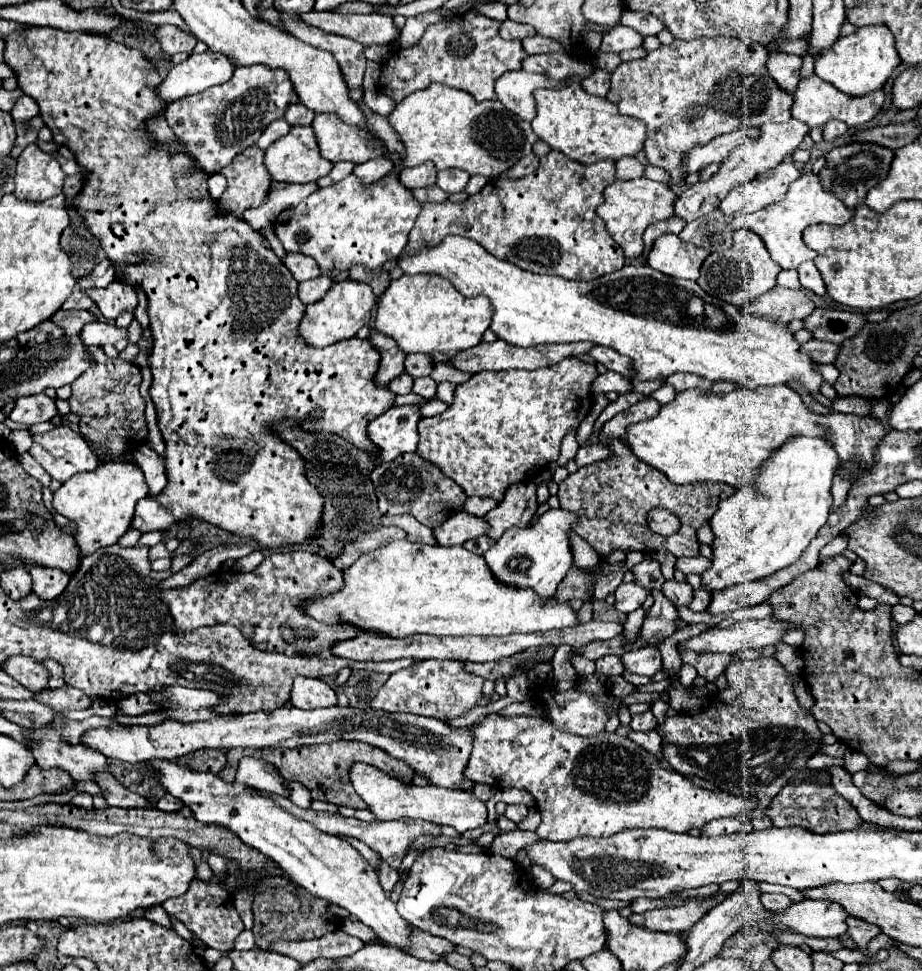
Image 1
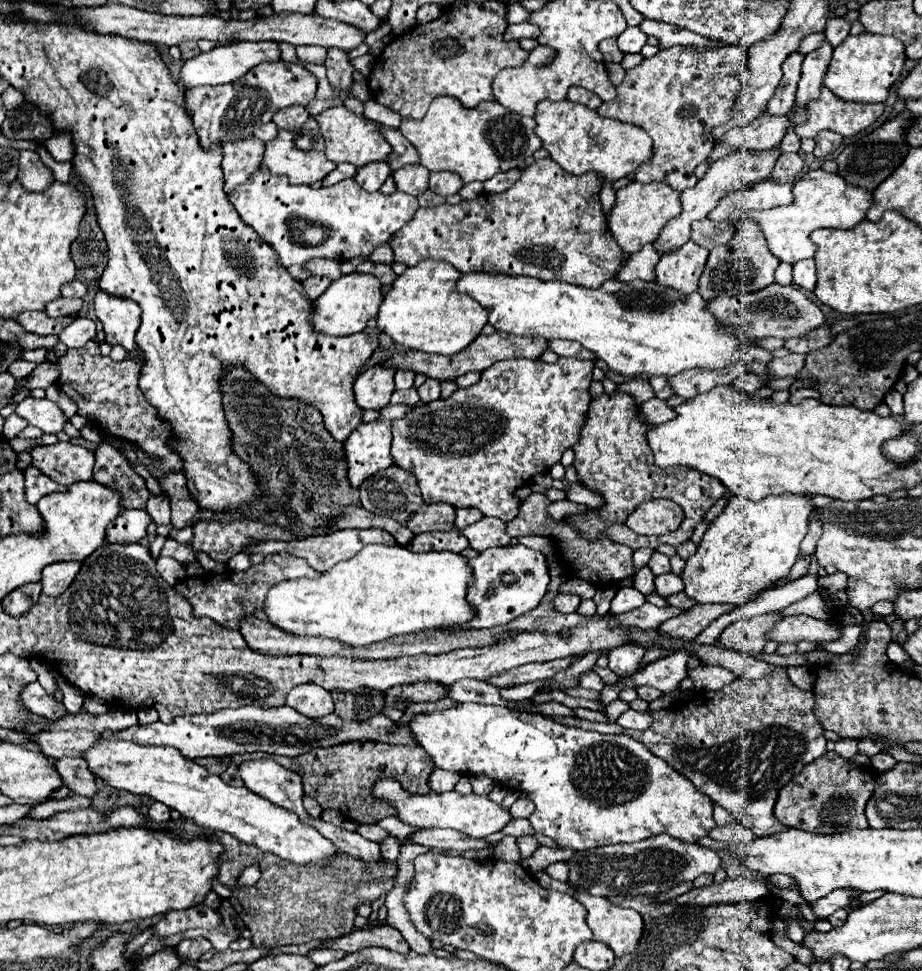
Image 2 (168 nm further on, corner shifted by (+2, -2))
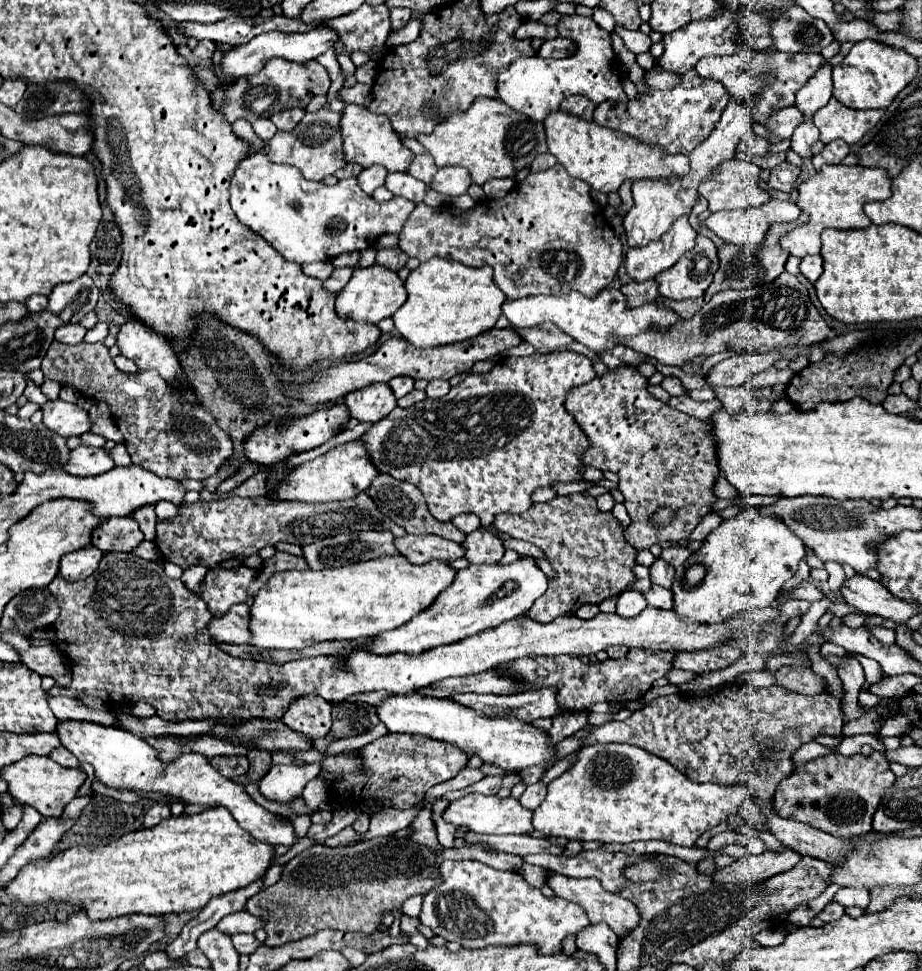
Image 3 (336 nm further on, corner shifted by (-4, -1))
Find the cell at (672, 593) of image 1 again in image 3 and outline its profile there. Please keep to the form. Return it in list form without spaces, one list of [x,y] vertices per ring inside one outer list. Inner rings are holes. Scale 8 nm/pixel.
[[[661,557],[651,565],[651,581],[655,583],[655,585],[661,585],[661,587],[665,587],[665,589],[671,589],[673,587],[673,575],[675,575],[675,569],[669,565],[669,563],[665,563]]]

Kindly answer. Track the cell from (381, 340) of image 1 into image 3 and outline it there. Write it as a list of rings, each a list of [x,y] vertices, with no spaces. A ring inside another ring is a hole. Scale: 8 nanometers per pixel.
[[[373,383],[373,387],[349,393],[345,397],[345,405],[351,411],[351,417],[375,423],[385,419],[397,407],[397,399],[393,391],[389,391],[389,383]]]

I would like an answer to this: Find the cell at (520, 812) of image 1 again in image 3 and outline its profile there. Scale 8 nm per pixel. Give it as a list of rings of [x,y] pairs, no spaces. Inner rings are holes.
[[[541,783],[529,785],[529,787],[525,789],[525,793],[521,795],[519,803],[521,803],[525,809],[535,811],[535,809],[541,805],[541,801],[545,799],[545,793],[547,793],[547,787],[545,787],[545,785],[541,785]]]

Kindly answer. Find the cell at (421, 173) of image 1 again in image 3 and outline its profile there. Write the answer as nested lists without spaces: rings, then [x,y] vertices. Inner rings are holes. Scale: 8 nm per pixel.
[[[395,171],[395,173],[389,173],[387,175],[387,181],[385,181],[385,187],[393,193],[393,195],[399,195],[399,197],[405,197],[413,203],[421,203],[425,199],[425,193],[429,189],[427,183],[421,183],[419,179],[413,179],[409,173],[405,171]]]

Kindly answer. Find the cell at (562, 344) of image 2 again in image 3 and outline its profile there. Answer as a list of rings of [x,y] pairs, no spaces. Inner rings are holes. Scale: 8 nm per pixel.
[[[549,323],[533,327],[533,329],[517,329],[517,333],[521,335],[523,341],[531,343],[533,347],[547,347],[547,349],[561,349],[561,347],[569,347],[575,341],[571,339],[571,335],[565,335],[559,327],[553,327]]]

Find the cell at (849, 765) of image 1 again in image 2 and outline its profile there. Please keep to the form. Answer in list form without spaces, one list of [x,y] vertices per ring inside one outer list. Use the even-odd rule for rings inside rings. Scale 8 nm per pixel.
[[[879,752],[879,754],[875,754],[875,756],[871,758],[871,766],[873,766],[877,772],[885,772],[885,770],[889,770],[889,768],[895,766],[895,764],[897,764],[895,758],[889,756],[889,754],[885,754],[885,752]]]

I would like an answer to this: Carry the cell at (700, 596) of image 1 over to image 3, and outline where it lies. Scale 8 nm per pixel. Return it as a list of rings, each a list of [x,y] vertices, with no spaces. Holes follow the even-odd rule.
[[[653,585],[651,591],[643,593],[647,603],[653,607],[661,607],[661,609],[673,609],[673,593],[669,589],[663,589],[659,585]]]

